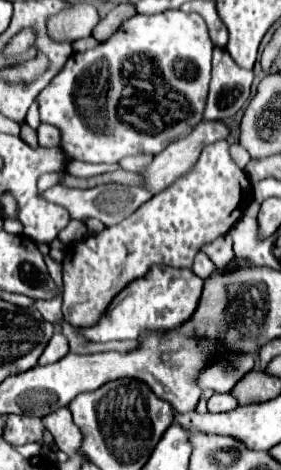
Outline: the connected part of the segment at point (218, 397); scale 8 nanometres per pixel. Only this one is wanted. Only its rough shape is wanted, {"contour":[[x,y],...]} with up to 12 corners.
{"contour":[[213,393],[207,401],[211,413],[225,413],[239,403],[231,393]]}

